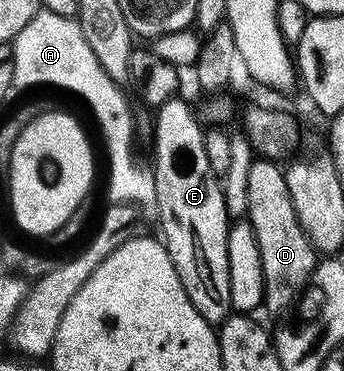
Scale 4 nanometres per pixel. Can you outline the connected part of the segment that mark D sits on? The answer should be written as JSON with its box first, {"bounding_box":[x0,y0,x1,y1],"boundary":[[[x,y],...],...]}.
{"bounding_box":[246,156,318,314],"boundary":[[[267,156],[257,157],[250,164],[250,177],[246,184],[250,184],[250,200],[246,220],[254,228],[254,236],[258,240],[258,252],[262,252],[262,280],[264,281],[265,311],[272,314],[284,314],[288,309],[299,303],[303,293],[308,289],[312,274],[316,271],[318,251],[312,241],[306,236],[298,216],[294,212],[294,204],[290,200],[290,188],[286,188],[284,170],[276,167],[277,163]]]}

